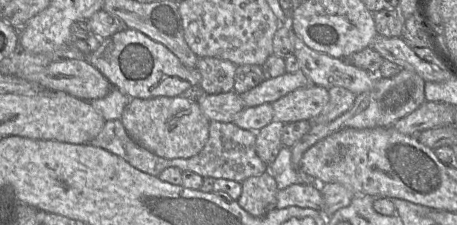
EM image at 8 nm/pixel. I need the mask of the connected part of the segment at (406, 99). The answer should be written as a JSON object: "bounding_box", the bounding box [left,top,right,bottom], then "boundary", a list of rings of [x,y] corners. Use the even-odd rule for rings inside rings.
{"bounding_box":[291,69,425,169],"boundary":[[[401,69],[400,72],[390,78],[376,78],[373,87],[356,96],[351,108],[335,120],[327,123],[313,124],[310,131],[305,134],[299,141],[297,141],[293,147],[291,147],[291,162],[295,169],[300,169],[300,162],[303,154],[315,143],[326,138],[327,136],[340,131],[345,128],[354,129],[368,129],[375,127],[389,127],[394,122],[407,116],[409,113],[417,109],[425,100],[424,94],[425,81],[416,73],[406,69]]]}

